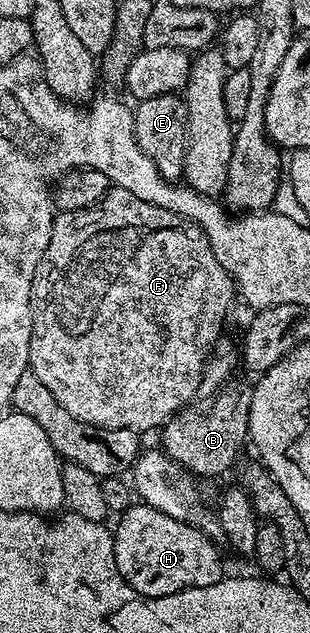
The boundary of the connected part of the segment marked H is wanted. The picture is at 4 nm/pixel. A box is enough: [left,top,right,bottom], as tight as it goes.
[113,504,225,598]

